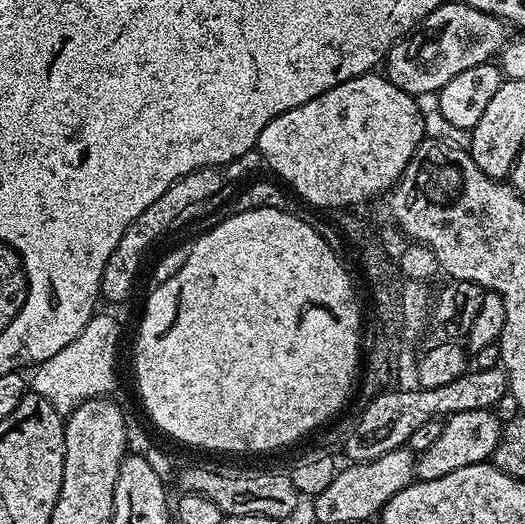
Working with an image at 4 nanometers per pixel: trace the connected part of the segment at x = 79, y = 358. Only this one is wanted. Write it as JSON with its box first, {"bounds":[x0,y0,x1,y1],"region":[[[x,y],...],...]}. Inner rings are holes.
{"bounds":[31,313,121,416],"region":[[[94,313],[73,342],[53,354],[52,358],[36,365],[35,374],[31,376],[32,391],[45,398],[62,416],[70,415],[76,406],[87,400],[110,395],[117,380],[115,356],[120,338],[121,326],[115,317]]]}

